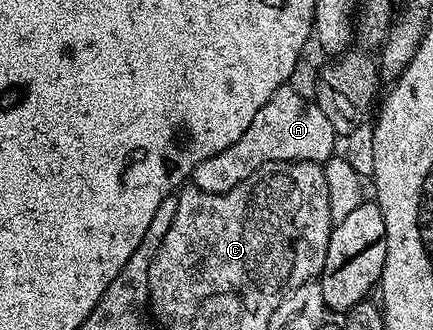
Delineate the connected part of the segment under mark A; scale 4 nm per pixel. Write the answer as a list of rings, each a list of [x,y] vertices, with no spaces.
[[[283,87],[274,92],[272,99],[268,99],[268,103],[264,103],[264,107],[256,111],[252,123],[248,123],[248,131],[244,131],[244,135],[240,135],[240,139],[236,139],[232,147],[224,147],[224,151],[204,159],[204,163],[194,168],[192,174],[194,186],[200,191],[209,193],[227,193],[232,191],[232,187],[248,179],[248,175],[252,175],[252,171],[256,171],[264,163],[273,161],[324,163],[329,159],[335,152],[336,134],[332,123],[328,123],[328,115],[324,115],[324,111],[320,111],[316,103],[310,102],[309,105],[296,90],[290,88]]]

